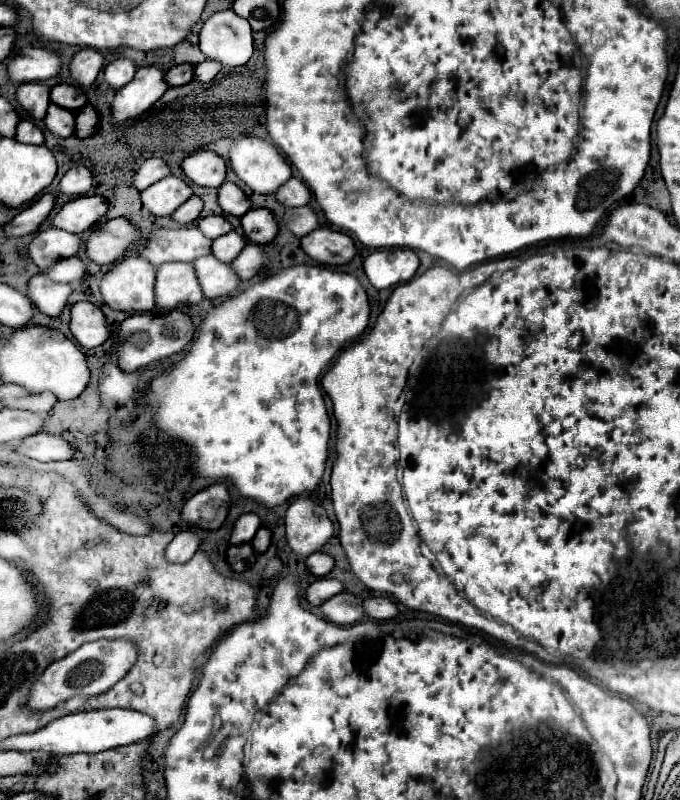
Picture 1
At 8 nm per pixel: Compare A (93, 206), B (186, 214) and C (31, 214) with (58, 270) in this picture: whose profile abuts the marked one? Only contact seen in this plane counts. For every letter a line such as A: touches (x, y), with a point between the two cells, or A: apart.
A: apart
B: apart
C: apart

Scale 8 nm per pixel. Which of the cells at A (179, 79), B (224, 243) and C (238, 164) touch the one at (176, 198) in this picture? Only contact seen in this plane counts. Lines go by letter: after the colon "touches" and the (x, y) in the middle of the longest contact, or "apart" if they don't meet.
A: apart
B: apart
C: apart

